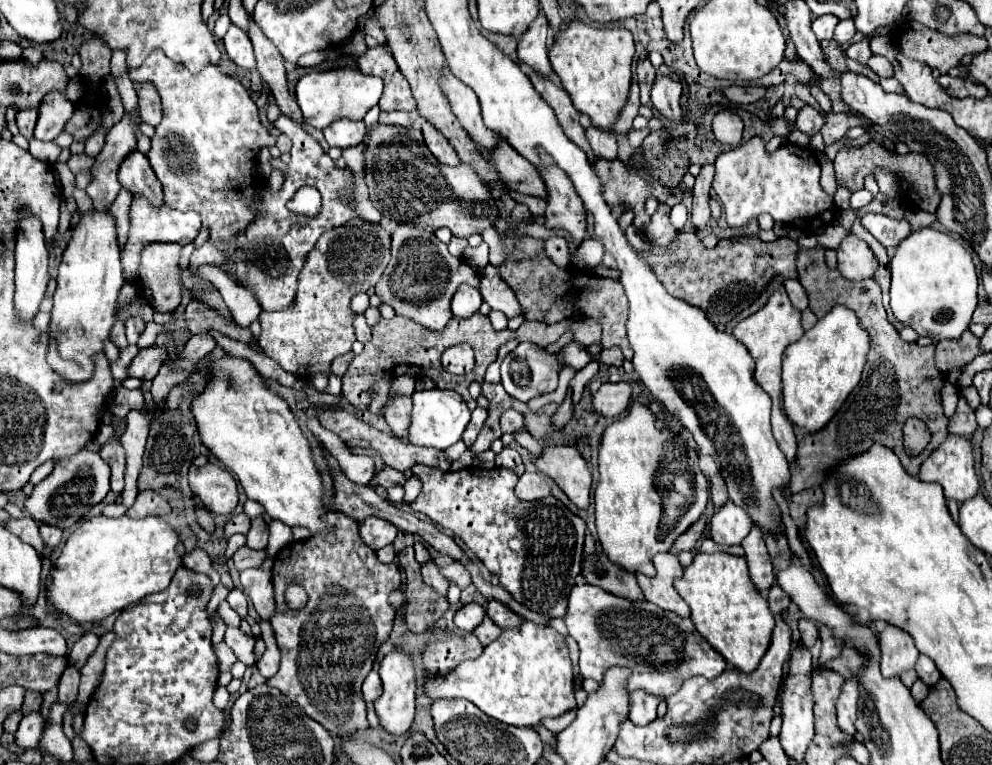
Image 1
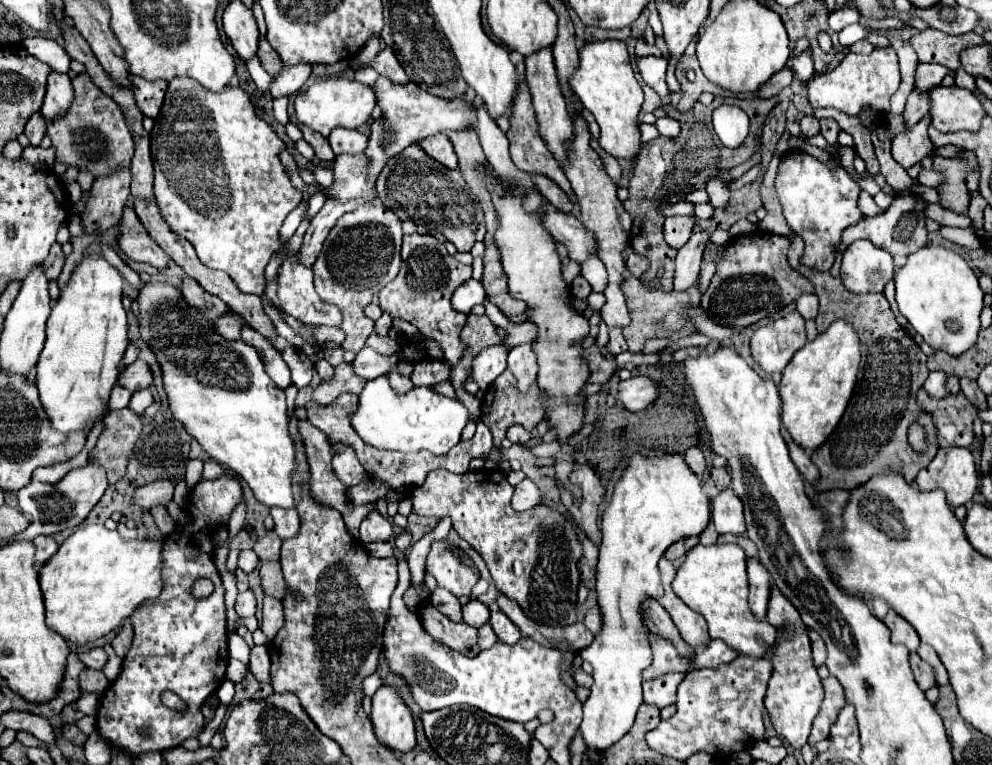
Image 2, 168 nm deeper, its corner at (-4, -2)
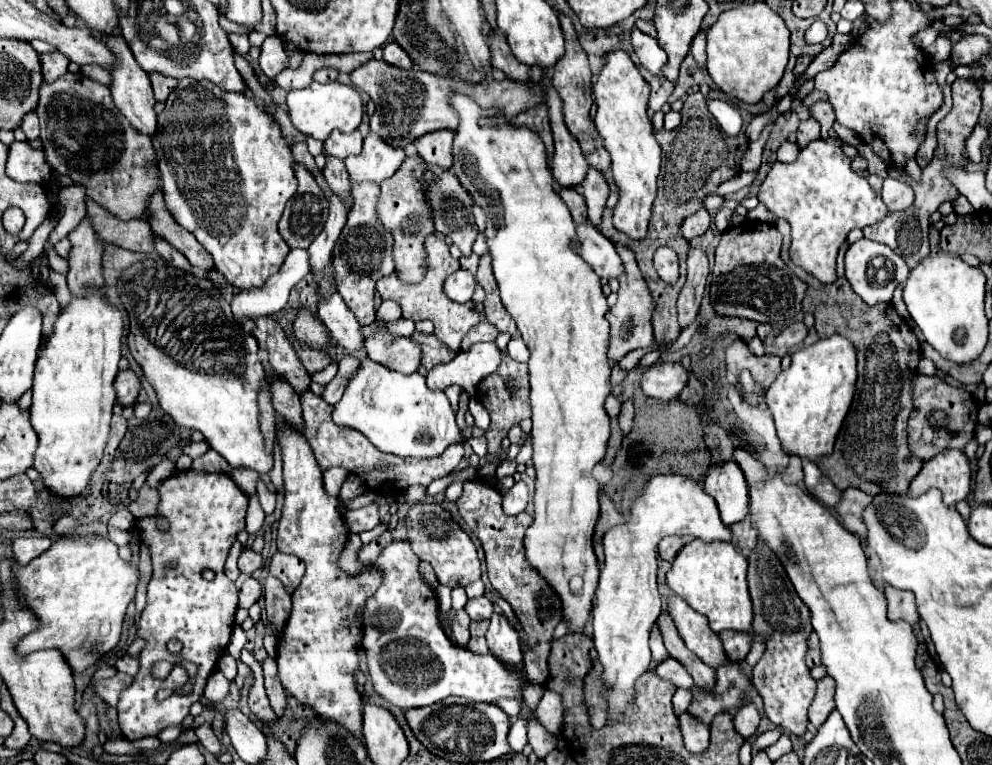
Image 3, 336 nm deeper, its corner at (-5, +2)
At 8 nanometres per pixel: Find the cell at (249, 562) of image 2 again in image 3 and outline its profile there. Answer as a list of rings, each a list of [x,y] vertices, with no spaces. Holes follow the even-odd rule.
[[[244,549],[244,553],[242,553],[240,559],[238,559],[238,569],[240,569],[242,573],[246,573],[246,575],[252,575],[258,567],[262,567],[262,557],[260,557],[260,553],[254,553],[254,551],[250,551],[250,549]]]

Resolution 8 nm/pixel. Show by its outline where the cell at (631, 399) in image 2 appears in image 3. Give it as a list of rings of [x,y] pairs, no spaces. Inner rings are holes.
[[[656,363],[642,373],[640,387],[646,397],[670,401],[680,395],[688,381],[688,371],[682,363]]]

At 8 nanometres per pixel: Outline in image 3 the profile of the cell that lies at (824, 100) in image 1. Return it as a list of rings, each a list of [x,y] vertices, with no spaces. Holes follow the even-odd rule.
[[[958,195],[958,197],[952,201],[952,205],[954,205],[954,213],[956,213],[956,215],[970,215],[970,213],[976,212],[964,195]]]

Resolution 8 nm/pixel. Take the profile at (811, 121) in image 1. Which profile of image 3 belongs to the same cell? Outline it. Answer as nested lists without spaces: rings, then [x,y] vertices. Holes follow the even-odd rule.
[[[808,117],[806,121],[800,121],[800,127],[798,127],[798,147],[804,149],[810,141],[818,139],[820,137],[820,127],[818,127],[818,121]]]

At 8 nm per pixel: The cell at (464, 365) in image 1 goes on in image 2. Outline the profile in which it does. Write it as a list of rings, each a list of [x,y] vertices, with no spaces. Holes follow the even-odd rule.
[[[405,235],[401,257],[403,263],[399,275],[379,291],[381,309],[387,311],[393,319],[413,323],[427,339],[441,347],[445,363],[457,365],[463,351],[459,333],[467,323],[467,315],[451,307],[451,295],[455,287],[461,285],[461,275],[471,275],[471,267],[451,257],[445,245],[433,235]]]

